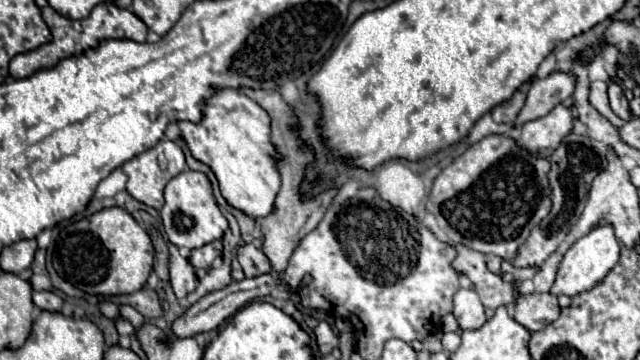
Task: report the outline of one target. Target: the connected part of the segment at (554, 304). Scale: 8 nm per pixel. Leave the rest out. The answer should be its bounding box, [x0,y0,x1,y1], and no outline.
[514,293,558,331]

